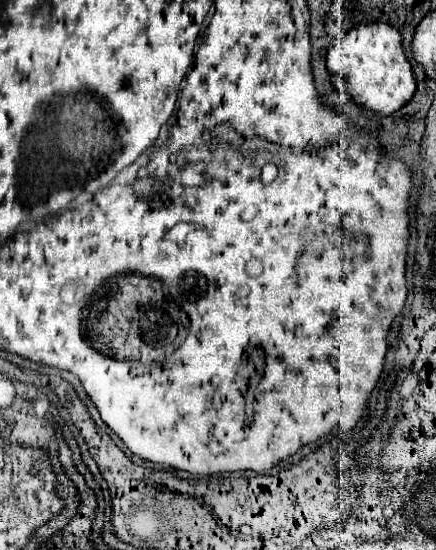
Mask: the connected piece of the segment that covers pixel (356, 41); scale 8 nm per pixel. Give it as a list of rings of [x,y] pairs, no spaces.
[[[383,22],[357,26],[345,36],[331,42],[327,50],[327,70],[339,92],[351,96],[361,108],[373,110],[375,114],[389,116],[405,106],[415,94],[415,76],[407,62],[401,46],[401,34]]]

